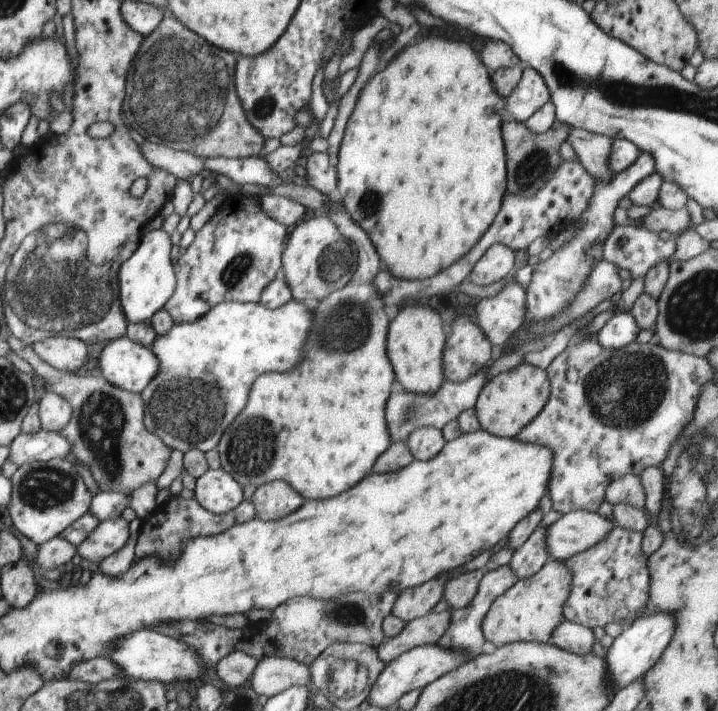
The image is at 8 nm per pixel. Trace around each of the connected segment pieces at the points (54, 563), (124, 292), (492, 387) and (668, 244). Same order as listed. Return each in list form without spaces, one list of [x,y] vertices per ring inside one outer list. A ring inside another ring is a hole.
[[[60,536],[38,545],[36,562],[44,570],[62,570],[71,563],[77,552],[77,547]]]
[[[164,229],[152,230],[142,235],[134,254],[121,264],[118,274],[119,296],[128,323],[136,324],[151,319],[156,312],[164,309],[164,305],[174,294],[177,278],[170,257],[172,246],[170,235]]]
[[[520,363],[516,368],[502,372],[484,384],[474,409],[484,432],[497,437],[512,438],[542,412],[550,394],[551,386],[547,369]]]
[[[615,225],[603,246],[604,261],[626,268],[633,278],[645,276],[656,264],[672,258],[676,237],[662,240],[657,232],[638,225]]]

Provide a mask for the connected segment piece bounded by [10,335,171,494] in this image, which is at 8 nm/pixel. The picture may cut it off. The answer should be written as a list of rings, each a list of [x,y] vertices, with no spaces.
[[[10,335],[14,353],[26,360],[38,376],[46,380],[50,393],[59,394],[72,407],[70,422],[61,435],[70,442],[72,456],[77,462],[87,464],[98,488],[104,492],[134,492],[146,484],[155,482],[168,464],[171,450],[144,426],[144,402],[142,395],[128,392],[110,384],[103,376],[78,376],[70,371],[55,369],[40,357],[30,345]]]

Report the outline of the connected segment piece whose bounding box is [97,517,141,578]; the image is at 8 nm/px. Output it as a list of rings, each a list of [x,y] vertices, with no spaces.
[[[136,517],[128,525],[130,535],[124,547],[114,552],[114,554],[110,554],[108,558],[104,558],[104,560],[97,565],[102,574],[112,576],[112,578],[120,578],[120,576],[132,566],[136,560],[135,547],[140,529],[140,519]]]

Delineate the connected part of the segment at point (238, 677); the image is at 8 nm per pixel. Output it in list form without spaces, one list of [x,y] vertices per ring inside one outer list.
[[[242,649],[230,652],[215,664],[216,674],[231,687],[248,684],[257,665],[257,659]]]

